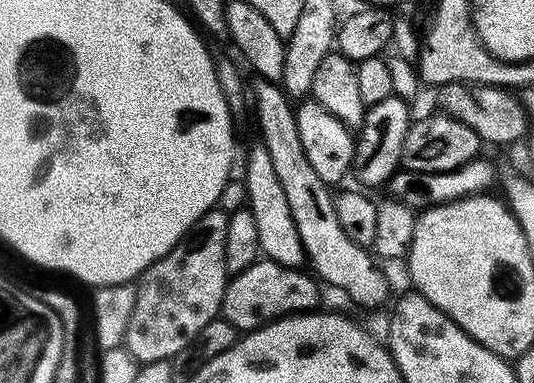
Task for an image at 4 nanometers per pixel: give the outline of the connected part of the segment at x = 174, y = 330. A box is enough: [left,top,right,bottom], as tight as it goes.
[124,209,229,365]

